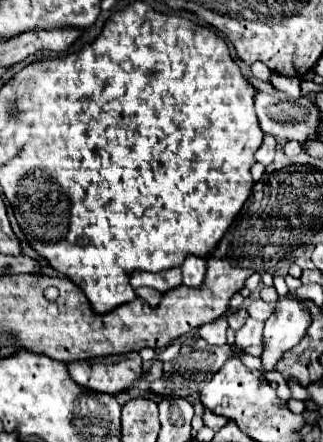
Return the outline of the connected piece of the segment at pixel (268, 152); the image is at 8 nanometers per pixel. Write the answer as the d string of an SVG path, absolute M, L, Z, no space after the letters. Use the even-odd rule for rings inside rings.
M265 136L261 148L259 148L257 154L255 154L255 158L257 158L257 162L261 162L261 164L265 164L265 166L271 164L273 158L275 158L275 138Z

